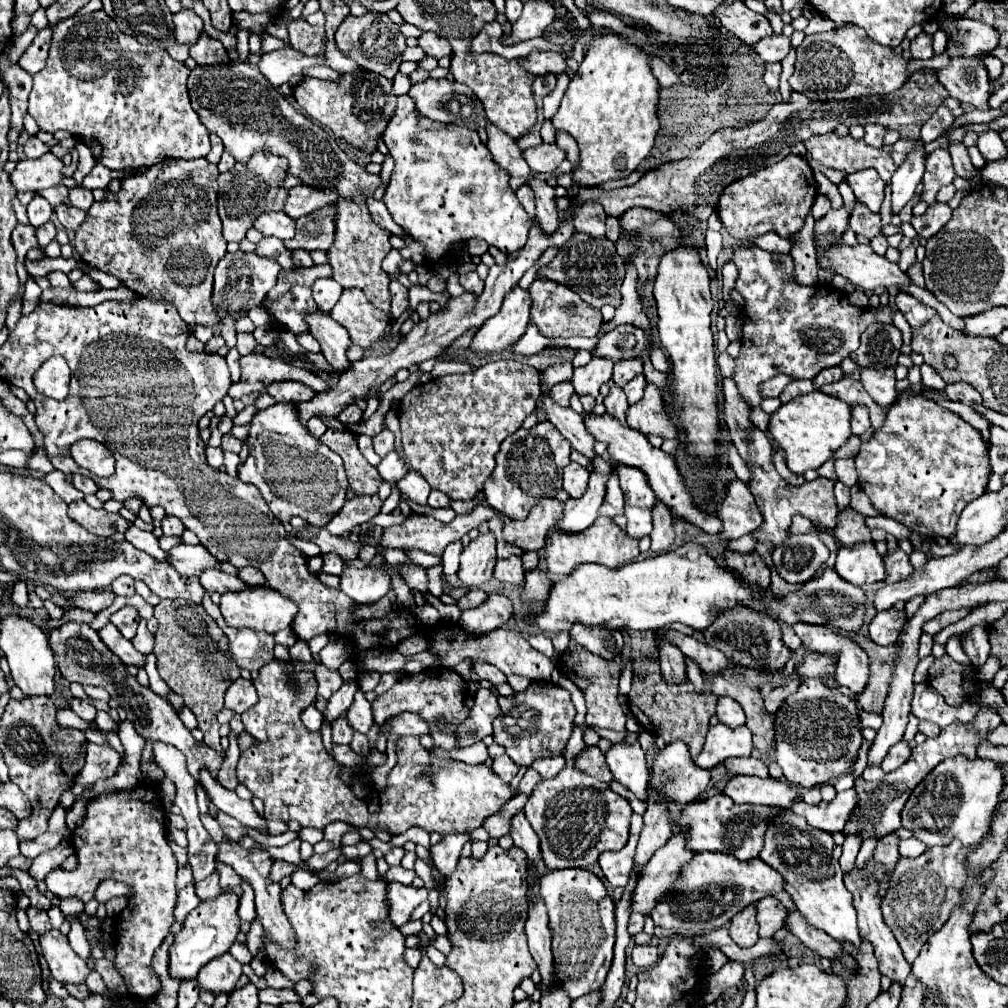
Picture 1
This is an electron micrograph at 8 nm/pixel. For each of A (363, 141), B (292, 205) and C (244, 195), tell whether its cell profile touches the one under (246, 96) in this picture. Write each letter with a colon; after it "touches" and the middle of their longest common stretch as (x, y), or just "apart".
A: touches (312, 119)
B: touches (324, 188)
C: touches (269, 151)

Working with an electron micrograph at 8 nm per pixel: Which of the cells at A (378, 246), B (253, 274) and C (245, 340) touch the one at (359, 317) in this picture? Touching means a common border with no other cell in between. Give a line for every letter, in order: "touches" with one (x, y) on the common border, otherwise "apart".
A: touches (366, 297)
B: apart
C: apart

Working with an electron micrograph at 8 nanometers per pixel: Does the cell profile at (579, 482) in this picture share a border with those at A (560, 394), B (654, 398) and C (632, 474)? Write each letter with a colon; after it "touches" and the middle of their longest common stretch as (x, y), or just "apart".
A: apart
B: apart
C: apart

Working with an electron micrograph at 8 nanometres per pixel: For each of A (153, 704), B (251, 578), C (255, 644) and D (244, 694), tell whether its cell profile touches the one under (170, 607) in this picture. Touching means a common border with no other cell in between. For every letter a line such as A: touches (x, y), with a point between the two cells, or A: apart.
A: touches (212, 749)
B: apart
C: touches (225, 635)
D: touches (227, 688)

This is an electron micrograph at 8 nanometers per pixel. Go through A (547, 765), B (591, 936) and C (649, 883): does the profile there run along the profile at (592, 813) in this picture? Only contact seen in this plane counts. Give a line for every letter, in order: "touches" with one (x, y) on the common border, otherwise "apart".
A: touches (557, 773)
B: touches (569, 868)
C: apart

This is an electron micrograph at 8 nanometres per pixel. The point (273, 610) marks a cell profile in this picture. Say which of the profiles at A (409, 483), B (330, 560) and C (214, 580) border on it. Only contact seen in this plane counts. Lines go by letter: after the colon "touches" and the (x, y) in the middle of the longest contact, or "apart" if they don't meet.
A: apart
B: apart
C: touches (235, 590)

